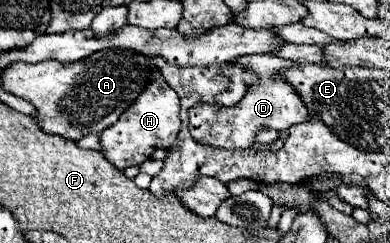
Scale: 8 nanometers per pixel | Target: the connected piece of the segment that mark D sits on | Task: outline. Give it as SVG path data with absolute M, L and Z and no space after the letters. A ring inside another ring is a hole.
M249 55L249 57L239 57L239 61L235 63L257 71L261 77L261 83L257 87L251 87L249 93L246 93L245 97L233 107L221 107L203 102L198 102L191 107L189 130L194 139L207 145L223 147L223 149L241 149L241 147L251 147L255 143L257 133L263 129L287 131L291 125L307 121L309 115L301 97L297 97L297 93L289 89L289 83L281 81L275 75L279 69L293 67L295 65L293 61L273 57L273 55Z

